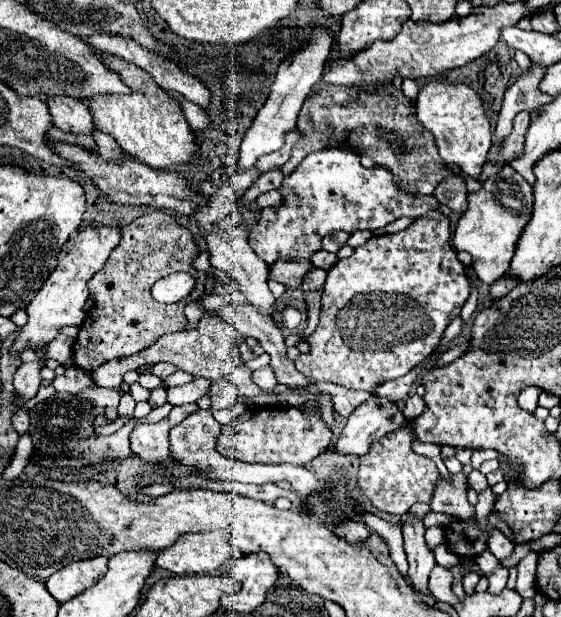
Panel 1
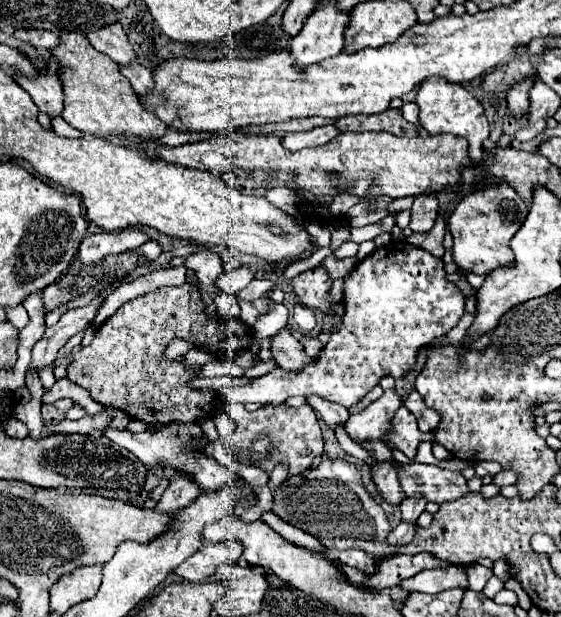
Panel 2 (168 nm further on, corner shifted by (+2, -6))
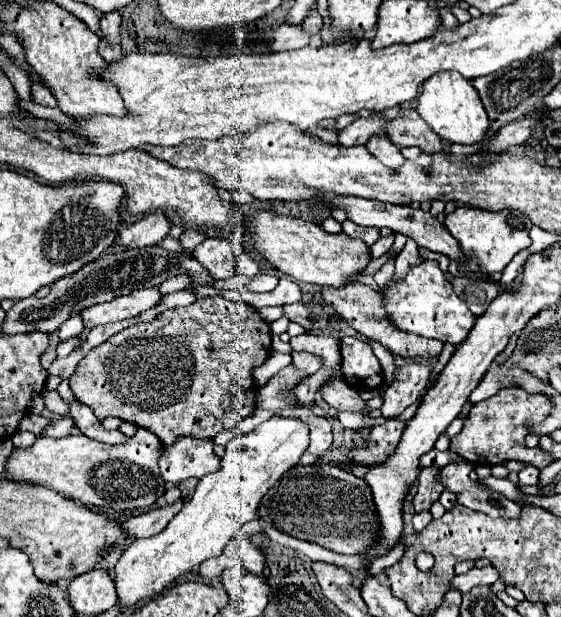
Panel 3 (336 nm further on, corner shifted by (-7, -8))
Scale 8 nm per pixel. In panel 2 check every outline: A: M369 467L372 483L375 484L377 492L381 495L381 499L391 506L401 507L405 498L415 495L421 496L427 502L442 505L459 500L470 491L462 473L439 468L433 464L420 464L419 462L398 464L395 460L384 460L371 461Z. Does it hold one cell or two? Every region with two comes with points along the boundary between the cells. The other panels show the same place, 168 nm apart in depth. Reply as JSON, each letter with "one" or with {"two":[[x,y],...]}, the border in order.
{"A":{"two":[[400,464],[398,481],[400,487],[408,496]]}}

